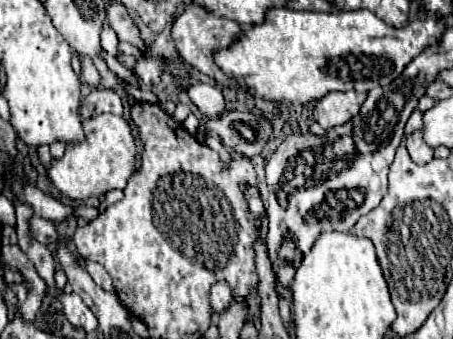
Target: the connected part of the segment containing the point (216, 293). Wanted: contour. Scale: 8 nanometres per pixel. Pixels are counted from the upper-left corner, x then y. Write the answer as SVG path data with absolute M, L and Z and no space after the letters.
M224 280L216 282L210 288L210 304L216 312L222 312L224 308L228 308L228 304L232 302L232 290L228 288L228 284L224 284Z

